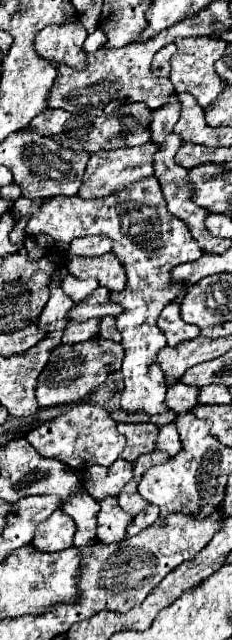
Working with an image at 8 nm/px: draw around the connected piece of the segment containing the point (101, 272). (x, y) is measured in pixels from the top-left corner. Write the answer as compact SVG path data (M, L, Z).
M113 253L101 257L67 257L67 269L77 279L97 279L99 285L109 291L121 291L125 287L125 269L119 265Z

